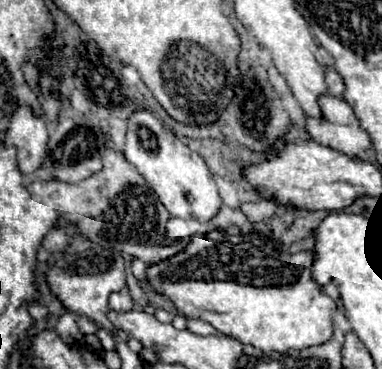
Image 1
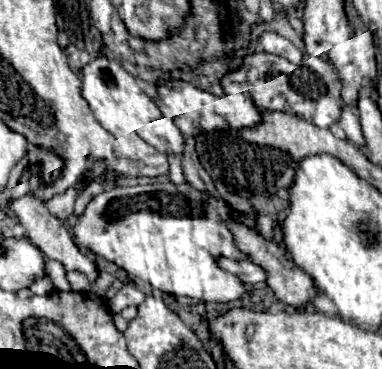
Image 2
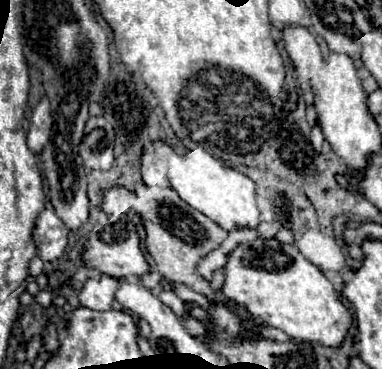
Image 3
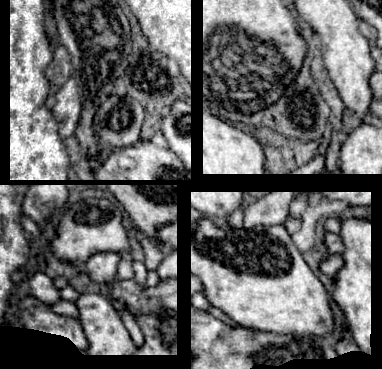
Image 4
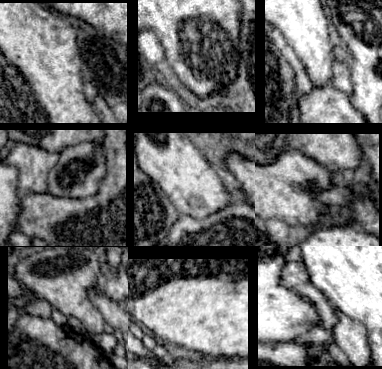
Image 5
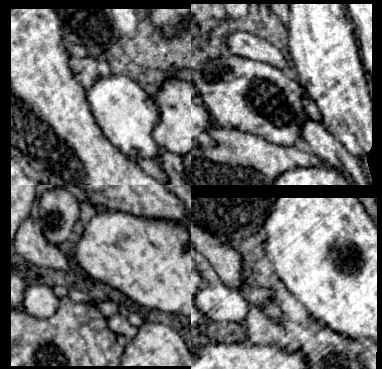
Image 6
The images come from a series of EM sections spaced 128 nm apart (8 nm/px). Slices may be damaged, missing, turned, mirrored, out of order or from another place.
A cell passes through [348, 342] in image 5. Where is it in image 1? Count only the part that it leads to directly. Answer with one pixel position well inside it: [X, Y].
[354, 356]

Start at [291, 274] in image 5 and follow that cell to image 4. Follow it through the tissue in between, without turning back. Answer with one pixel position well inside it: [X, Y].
[334, 246]

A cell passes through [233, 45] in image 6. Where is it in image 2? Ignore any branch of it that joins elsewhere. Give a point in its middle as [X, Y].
[272, 42]

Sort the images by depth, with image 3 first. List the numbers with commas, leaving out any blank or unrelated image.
3, 4, 1, 5, 2, 6

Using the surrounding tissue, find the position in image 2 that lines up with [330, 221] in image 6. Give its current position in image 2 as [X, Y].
[341, 188]

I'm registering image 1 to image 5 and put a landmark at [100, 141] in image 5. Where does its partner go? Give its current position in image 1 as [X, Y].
[84, 132]

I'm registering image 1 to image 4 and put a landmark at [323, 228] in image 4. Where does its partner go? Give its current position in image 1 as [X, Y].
[318, 233]

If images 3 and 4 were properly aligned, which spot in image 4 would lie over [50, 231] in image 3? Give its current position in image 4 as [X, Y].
[54, 196]

